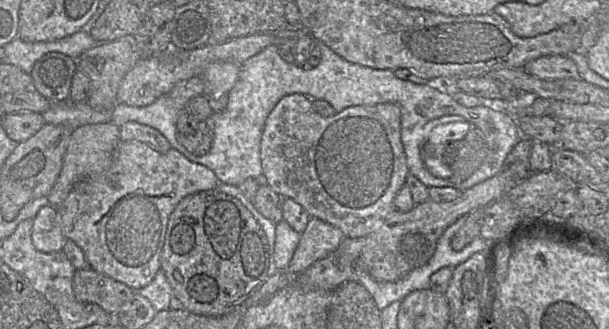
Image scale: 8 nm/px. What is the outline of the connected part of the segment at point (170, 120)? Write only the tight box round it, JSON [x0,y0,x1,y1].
[111,94,187,157]

